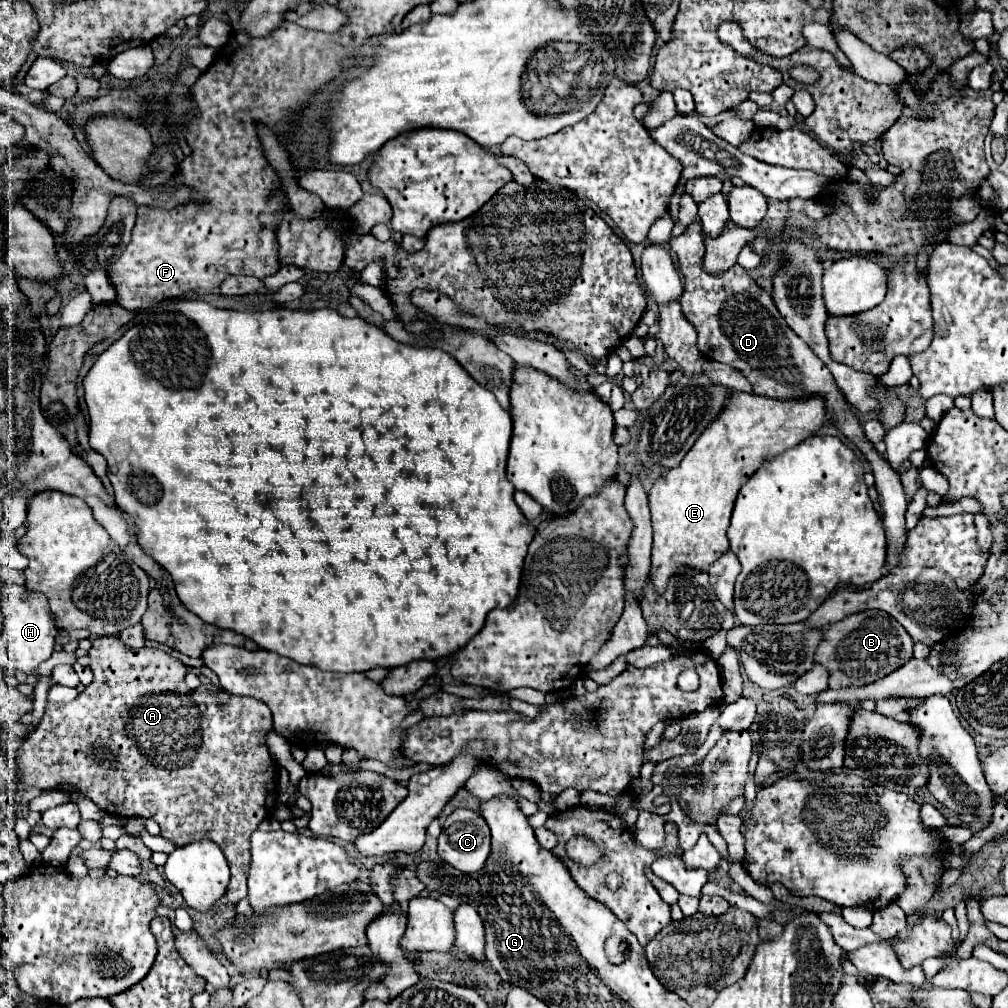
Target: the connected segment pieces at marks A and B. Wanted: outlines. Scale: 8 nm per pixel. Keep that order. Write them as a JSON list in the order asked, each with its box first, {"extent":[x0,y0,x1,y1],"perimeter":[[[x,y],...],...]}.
[{"extent":[18,636,276,902],"perimeter":[[[106,636],[106,638],[92,640],[92,648],[90,648],[88,656],[90,656],[90,668],[94,672],[94,682],[88,684],[84,688],[84,692],[80,692],[78,698],[72,700],[70,704],[50,704],[50,706],[46,706],[46,712],[44,712],[42,720],[38,722],[38,726],[22,742],[22,746],[18,750],[18,762],[20,762],[20,772],[24,774],[24,784],[44,788],[44,790],[52,788],[52,790],[80,792],[112,816],[152,818],[160,824],[160,836],[166,838],[166,840],[172,840],[172,844],[176,848],[198,842],[198,840],[212,840],[214,844],[218,844],[222,848],[222,852],[228,860],[228,866],[232,870],[232,878],[230,878],[230,886],[228,886],[226,896],[228,896],[230,902],[240,902],[240,898],[248,896],[246,878],[248,878],[248,870],[250,870],[250,834],[258,828],[258,824],[268,814],[272,814],[274,804],[276,804],[276,798],[274,798],[276,796],[276,782],[266,782],[266,778],[260,778],[262,770],[266,770],[272,764],[268,748],[264,744],[264,734],[272,728],[270,708],[264,702],[256,700],[256,698],[232,696],[232,694],[226,694],[224,690],[220,690],[216,686],[214,686],[212,692],[194,690],[194,692],[188,692],[188,694],[178,694],[176,684],[184,684],[184,674],[186,674],[186,666],[180,660],[176,660],[174,656],[170,656],[168,652],[158,650],[158,648],[132,650],[132,648],[124,646],[124,642],[118,636]]]},{"extent":[816,610,914,690],"perimeter":[[[864,610],[832,624],[826,630],[824,642],[816,652],[816,664],[830,670],[830,688],[834,690],[866,686],[904,666],[912,658],[912,646],[914,642],[908,632],[888,612]]]}]

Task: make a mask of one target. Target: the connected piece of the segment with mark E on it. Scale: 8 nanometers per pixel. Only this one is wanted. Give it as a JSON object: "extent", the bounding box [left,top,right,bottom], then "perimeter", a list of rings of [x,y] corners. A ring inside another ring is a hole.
{"extent":[648,392,826,594],"perimeter":[[[746,392],[732,394],[720,418],[716,418],[716,422],[712,422],[708,430],[704,430],[704,434],[696,440],[688,456],[682,460],[682,464],[662,474],[654,482],[652,490],[648,492],[652,530],[654,530],[650,576],[656,588],[656,594],[664,594],[668,586],[668,578],[672,578],[678,572],[678,566],[692,566],[696,570],[708,572],[710,564],[714,564],[722,554],[730,550],[726,530],[730,524],[730,514],[732,514],[738,490],[764,464],[766,458],[782,454],[788,448],[794,448],[796,444],[812,436],[824,424],[824,420],[826,420],[826,410],[824,410],[824,398],[820,396],[810,400],[784,402],[784,400],[772,400],[772,398],[746,394]]]}

